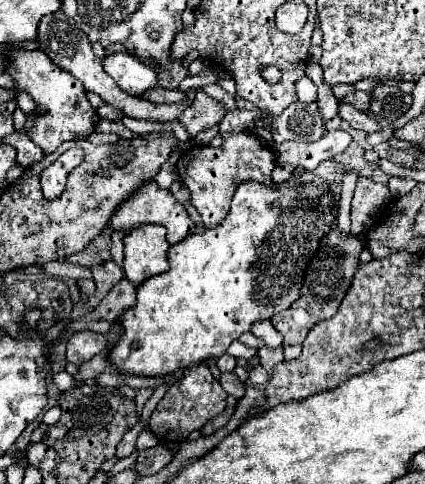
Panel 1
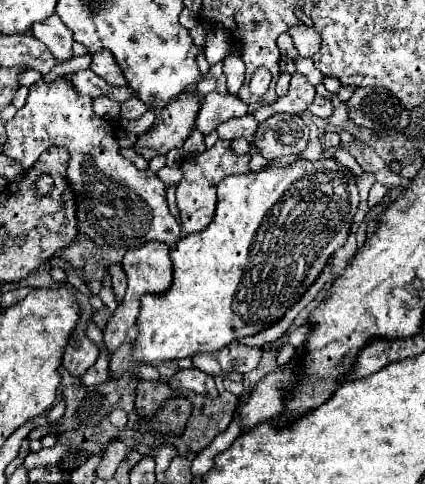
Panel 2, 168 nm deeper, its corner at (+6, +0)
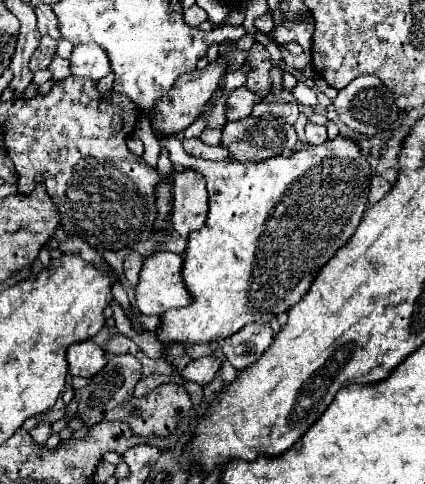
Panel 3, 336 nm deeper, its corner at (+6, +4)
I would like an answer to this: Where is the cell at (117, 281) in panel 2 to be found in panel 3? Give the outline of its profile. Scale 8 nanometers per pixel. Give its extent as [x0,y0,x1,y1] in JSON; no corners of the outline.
[124,253,142,287]

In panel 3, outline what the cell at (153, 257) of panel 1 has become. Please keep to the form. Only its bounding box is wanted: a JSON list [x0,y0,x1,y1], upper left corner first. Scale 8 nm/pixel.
[136,251,190,315]

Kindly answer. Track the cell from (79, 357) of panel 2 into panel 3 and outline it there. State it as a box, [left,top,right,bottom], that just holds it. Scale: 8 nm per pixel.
[66,339,106,377]

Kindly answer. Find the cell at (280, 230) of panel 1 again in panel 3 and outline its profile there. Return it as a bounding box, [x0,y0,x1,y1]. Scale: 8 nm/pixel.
[156,135,370,345]

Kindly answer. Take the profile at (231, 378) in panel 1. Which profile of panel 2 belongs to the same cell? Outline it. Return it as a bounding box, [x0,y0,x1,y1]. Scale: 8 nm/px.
[192,355,226,375]

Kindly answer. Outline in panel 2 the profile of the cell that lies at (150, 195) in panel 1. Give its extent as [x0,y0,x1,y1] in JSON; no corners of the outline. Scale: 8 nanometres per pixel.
[4,77,180,249]

